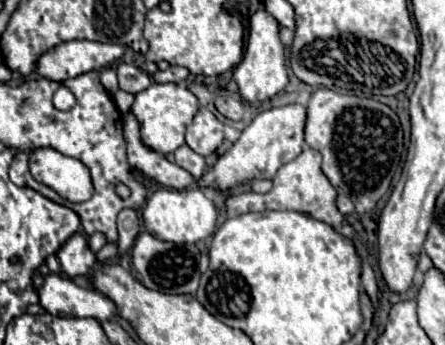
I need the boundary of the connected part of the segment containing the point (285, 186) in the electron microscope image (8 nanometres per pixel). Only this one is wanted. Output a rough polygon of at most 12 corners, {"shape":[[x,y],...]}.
{"shape":[[319,151],[283,165],[269,193],[231,195],[229,217],[293,209],[337,229],[333,185]]}

